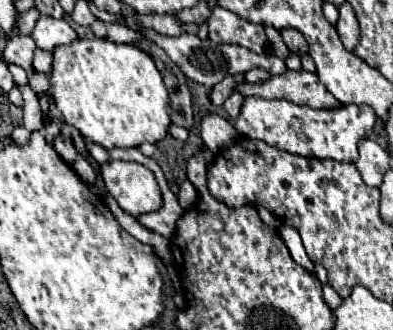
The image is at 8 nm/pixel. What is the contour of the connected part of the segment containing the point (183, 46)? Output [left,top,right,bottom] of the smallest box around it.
[146,34,286,88]

